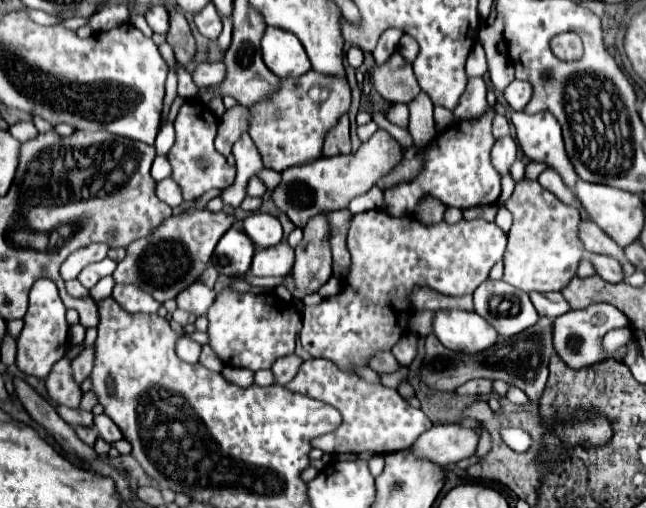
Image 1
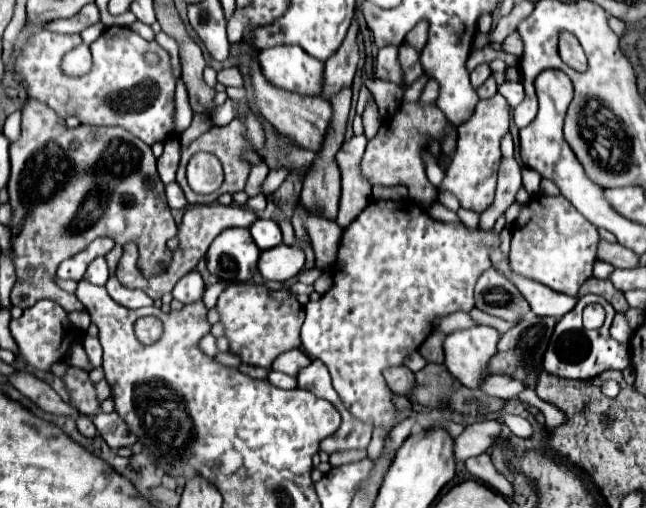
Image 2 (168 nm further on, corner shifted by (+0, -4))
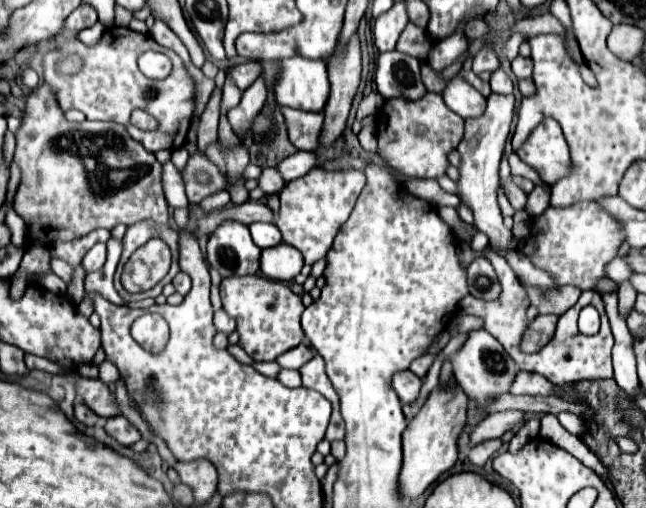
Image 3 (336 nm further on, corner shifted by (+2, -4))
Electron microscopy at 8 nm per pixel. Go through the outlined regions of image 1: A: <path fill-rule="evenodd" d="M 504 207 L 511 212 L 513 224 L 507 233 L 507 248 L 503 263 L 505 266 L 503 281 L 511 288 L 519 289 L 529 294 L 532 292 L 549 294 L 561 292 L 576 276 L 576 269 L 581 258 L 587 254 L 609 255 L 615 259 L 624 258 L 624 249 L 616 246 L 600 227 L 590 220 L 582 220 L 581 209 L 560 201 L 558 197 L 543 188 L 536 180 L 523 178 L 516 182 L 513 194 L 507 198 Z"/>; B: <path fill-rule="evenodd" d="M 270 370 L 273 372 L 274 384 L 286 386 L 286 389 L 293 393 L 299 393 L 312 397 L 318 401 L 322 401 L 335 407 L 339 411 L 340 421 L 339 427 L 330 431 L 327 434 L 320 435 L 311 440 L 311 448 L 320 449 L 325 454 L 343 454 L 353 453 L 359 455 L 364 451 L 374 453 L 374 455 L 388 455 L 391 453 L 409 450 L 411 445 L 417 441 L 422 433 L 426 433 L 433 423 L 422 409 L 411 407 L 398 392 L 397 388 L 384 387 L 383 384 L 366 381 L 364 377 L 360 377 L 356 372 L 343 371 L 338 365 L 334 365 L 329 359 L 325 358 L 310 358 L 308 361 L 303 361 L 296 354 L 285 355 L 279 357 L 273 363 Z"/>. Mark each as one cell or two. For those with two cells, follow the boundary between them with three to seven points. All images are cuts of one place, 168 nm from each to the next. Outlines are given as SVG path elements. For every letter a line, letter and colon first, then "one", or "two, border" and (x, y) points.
A: two, border (582, 220), (577, 225), (577, 235), (585, 253)
B: two, border (303, 361), (294, 374), (286, 386)

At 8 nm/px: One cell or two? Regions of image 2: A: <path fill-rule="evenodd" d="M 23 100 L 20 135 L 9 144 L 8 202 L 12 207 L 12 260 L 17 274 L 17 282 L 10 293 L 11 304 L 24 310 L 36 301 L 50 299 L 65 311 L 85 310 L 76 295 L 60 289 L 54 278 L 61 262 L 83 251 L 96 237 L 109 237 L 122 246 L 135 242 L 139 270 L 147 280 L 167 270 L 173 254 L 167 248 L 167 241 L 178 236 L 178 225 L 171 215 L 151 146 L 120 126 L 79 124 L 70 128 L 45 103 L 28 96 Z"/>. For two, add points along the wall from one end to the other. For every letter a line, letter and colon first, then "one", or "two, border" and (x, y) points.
A: one

